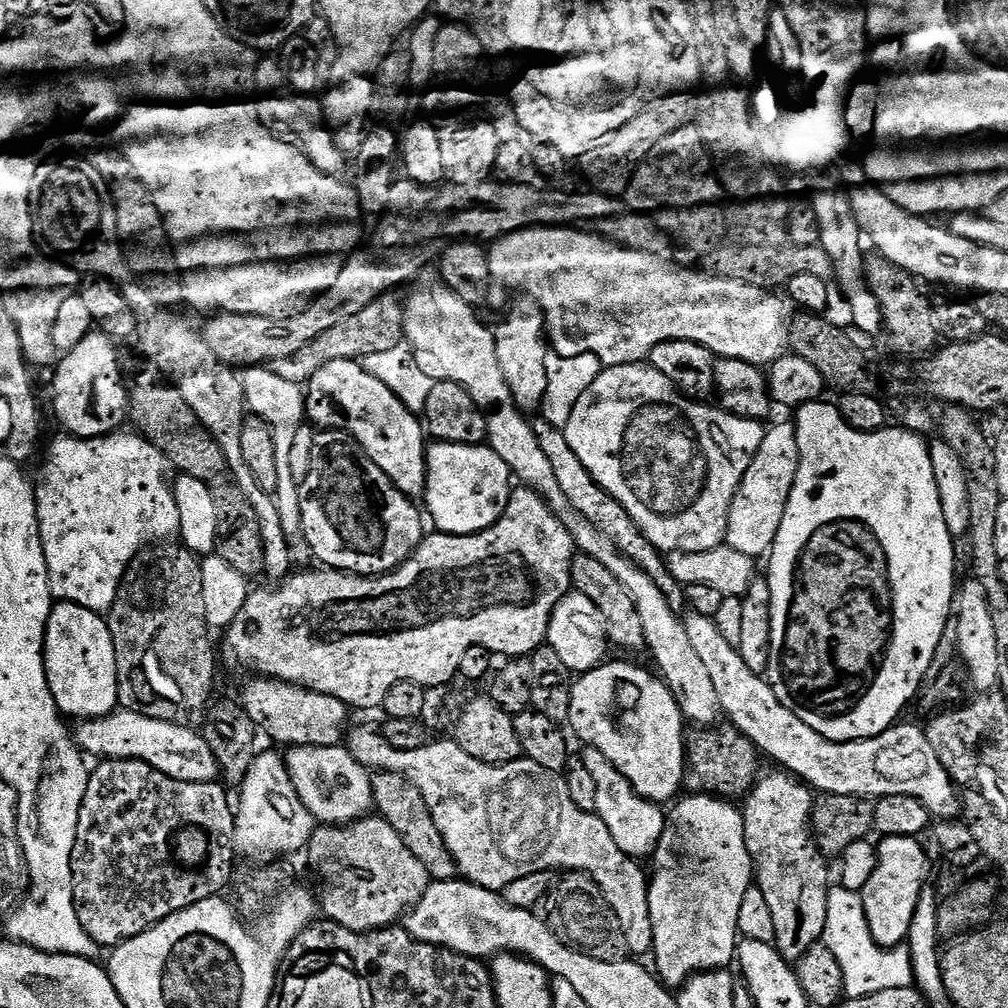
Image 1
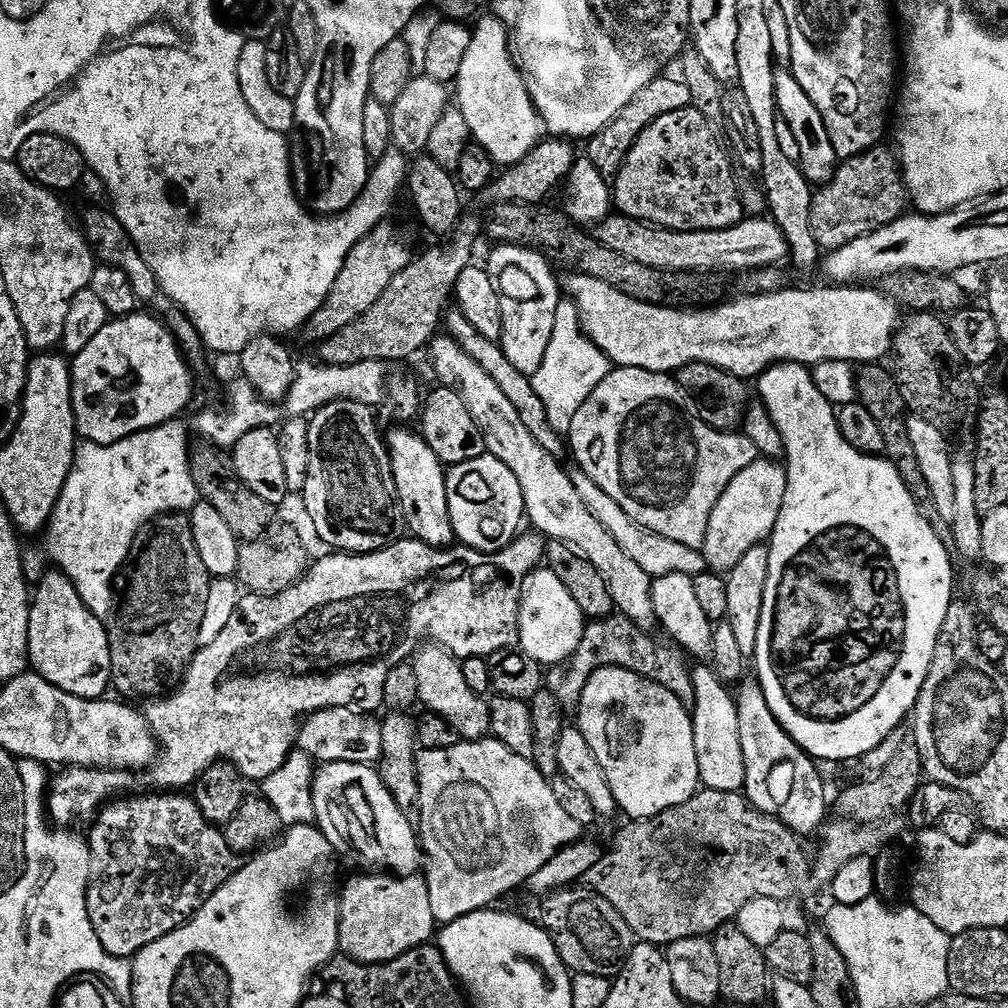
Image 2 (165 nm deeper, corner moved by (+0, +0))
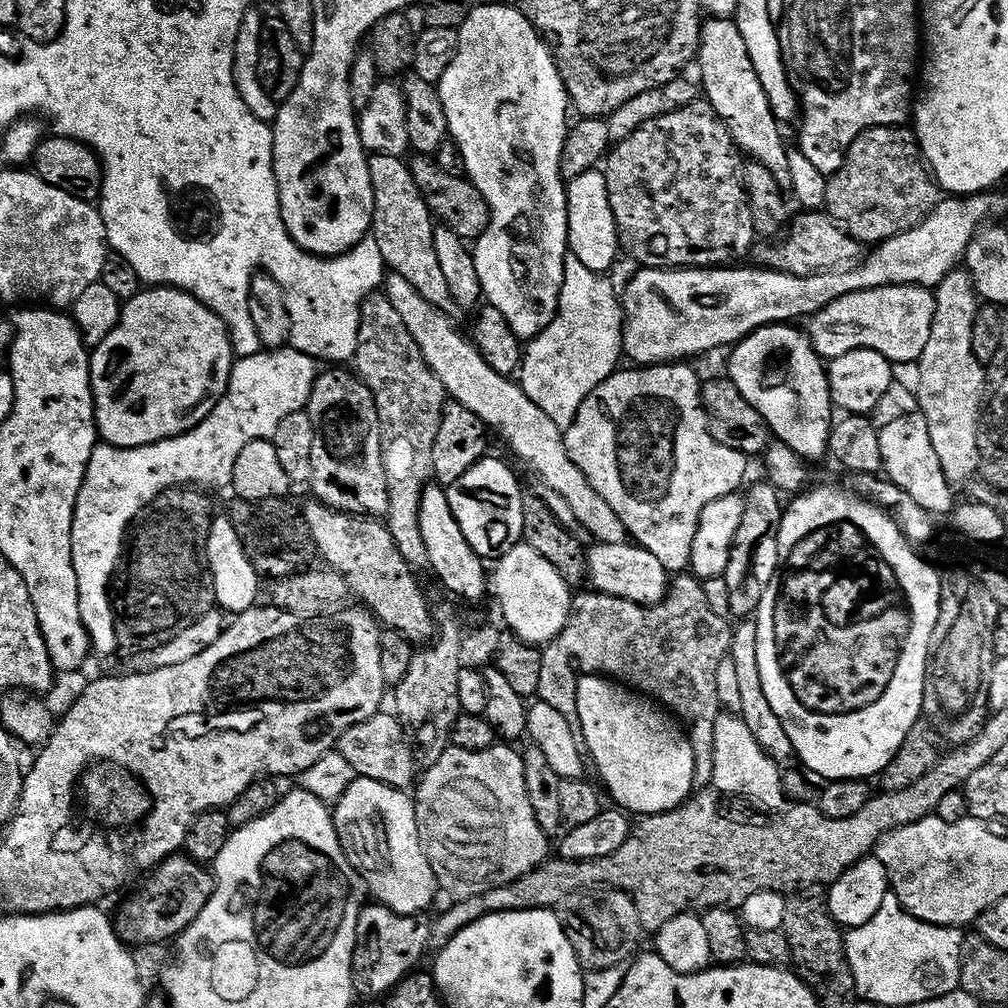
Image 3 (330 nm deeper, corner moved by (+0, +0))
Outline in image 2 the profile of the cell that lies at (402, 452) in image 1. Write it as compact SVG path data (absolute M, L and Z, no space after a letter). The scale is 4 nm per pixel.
M400 426L392 433L387 433L388 457L392 460L392 473L396 483L398 502L402 506L402 514L407 531L415 539L431 548L447 548L456 540L456 531L450 522L450 506L446 494L446 466L430 450L419 431Z

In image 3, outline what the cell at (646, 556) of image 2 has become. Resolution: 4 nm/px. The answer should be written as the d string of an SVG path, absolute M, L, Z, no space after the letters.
M389 275L386 280L388 300L402 314L406 330L418 342L422 358L438 374L445 393L457 404L464 405L479 416L491 429L498 428L513 452L526 462L531 462L535 472L542 478L541 483L556 493L570 505L577 525L584 528L597 543L618 545L625 543L627 532L618 514L607 505L606 500L593 487L580 471L566 450L563 431L552 419L536 406L525 394L515 379L498 374L484 360L475 343L468 340L455 328L453 317L434 307L402 276Z

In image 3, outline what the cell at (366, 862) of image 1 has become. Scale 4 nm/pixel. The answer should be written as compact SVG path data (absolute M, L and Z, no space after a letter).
M375 902L369 903L367 906L361 908L360 917L358 918L358 934L356 935L356 949L354 950L354 954L352 955L352 987L355 989L357 993L360 992L364 996L380 996L383 997L385 994L391 993L392 989L397 988L400 983L404 981L405 978L409 976L409 974L417 967L416 964L420 959L424 956L424 951L429 951L430 941L432 938L432 929L431 927L425 926L423 928L420 925L421 921L417 919L415 916L403 916L402 914L398 914L394 910L390 910L389 908L384 907L383 904L378 904Z

